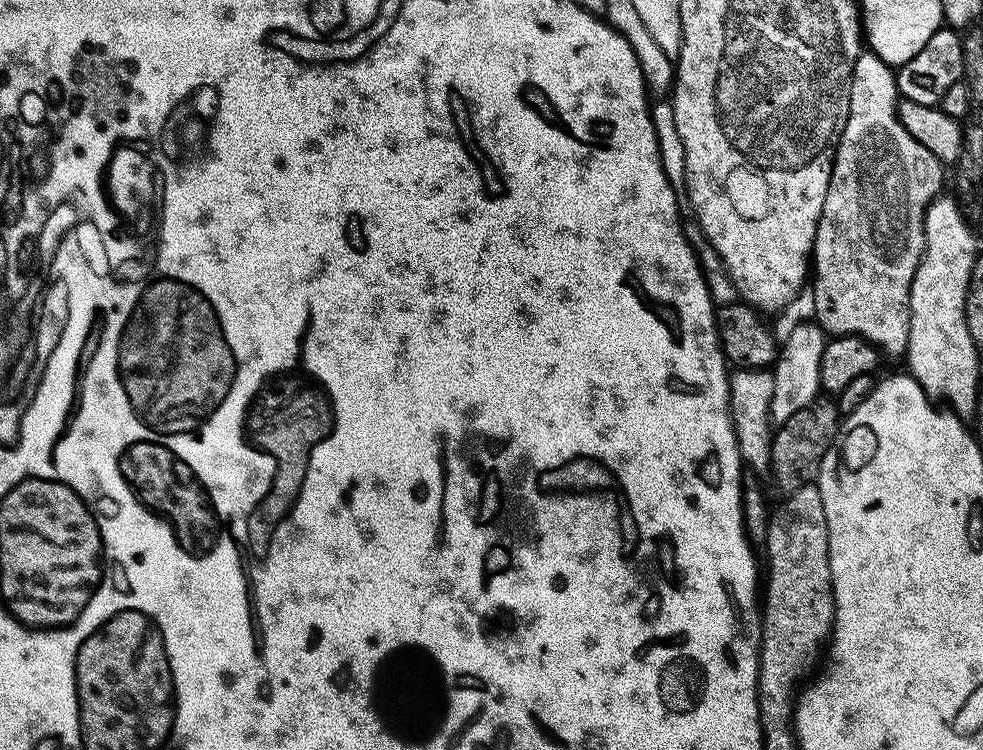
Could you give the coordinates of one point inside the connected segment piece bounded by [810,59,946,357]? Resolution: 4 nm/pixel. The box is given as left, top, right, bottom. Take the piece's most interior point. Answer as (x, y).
(870, 239)

